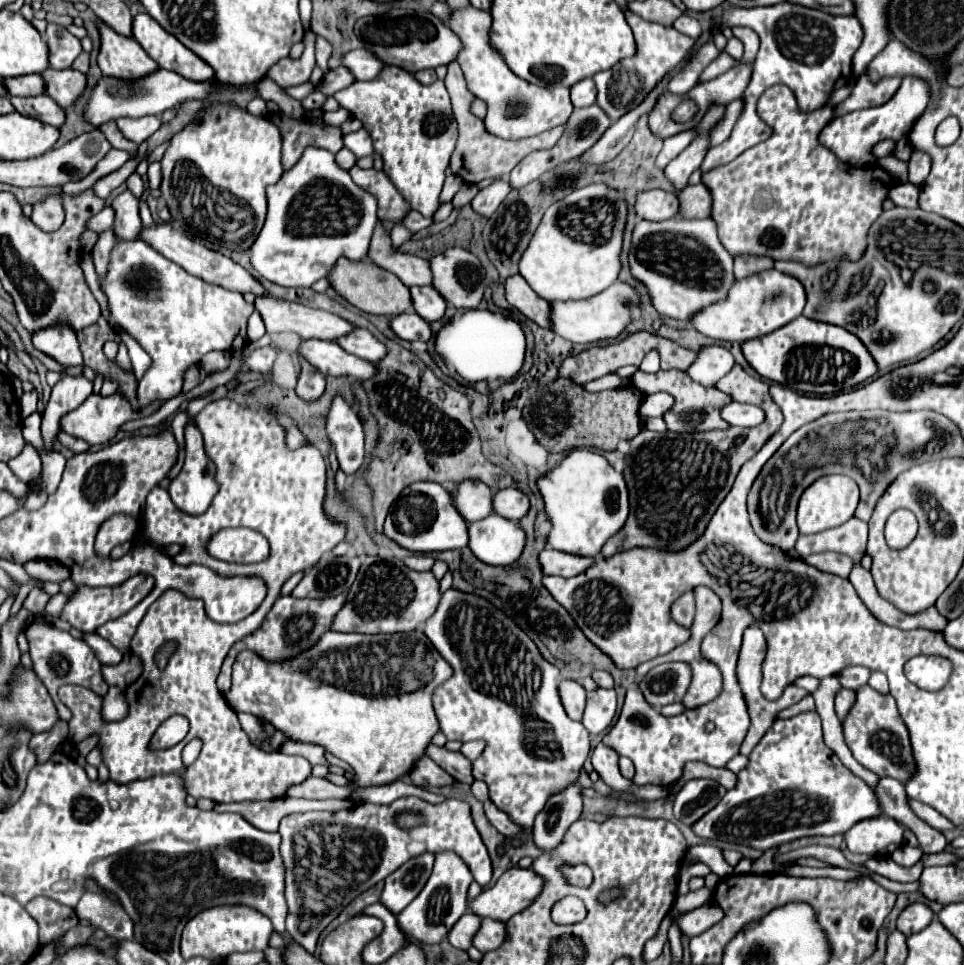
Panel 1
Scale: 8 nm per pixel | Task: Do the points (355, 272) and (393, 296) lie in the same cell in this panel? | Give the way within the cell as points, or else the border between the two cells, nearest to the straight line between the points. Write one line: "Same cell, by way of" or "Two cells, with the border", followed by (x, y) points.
Same cell, by way of (374, 286)

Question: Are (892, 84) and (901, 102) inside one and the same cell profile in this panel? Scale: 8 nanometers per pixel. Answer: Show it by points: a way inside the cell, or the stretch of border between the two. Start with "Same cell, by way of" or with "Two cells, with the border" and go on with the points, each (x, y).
Two cells, with the border (833, 117), (842, 116), (855, 110), (879, 107), (887, 103), (898, 90), (901, 80)

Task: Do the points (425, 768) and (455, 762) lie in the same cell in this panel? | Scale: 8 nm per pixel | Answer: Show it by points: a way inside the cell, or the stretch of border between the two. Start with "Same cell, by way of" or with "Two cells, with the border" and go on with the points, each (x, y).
Two cells, with the border (426, 756), (430, 757), (446, 773), (452, 775), (457, 782)

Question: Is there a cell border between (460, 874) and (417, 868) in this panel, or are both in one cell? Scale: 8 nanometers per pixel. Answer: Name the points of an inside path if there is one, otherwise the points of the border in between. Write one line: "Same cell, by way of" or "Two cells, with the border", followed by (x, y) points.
Two cells, with the border (397, 916), (426, 886), (433, 871), (435, 854)

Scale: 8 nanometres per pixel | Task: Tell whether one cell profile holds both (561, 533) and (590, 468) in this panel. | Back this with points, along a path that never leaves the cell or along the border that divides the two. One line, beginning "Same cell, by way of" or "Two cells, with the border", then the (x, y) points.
Same cell, by way of (579, 500)

